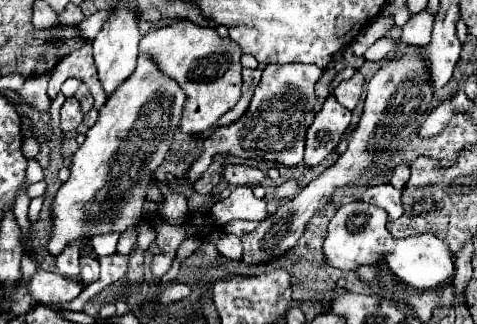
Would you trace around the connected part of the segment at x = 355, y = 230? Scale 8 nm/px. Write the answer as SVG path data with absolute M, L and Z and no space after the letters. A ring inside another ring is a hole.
M352 201L340 205L328 225L328 235L324 239L326 261L342 271L350 271L360 265L376 265L380 259L384 259L392 269L392 273L412 289L426 291L426 289L452 285L456 267L454 267L450 247L442 239L426 233L426 235L414 235L396 241L388 235L386 223L388 223L388 213L370 203ZM356 213L364 215L364 219L354 219Z

